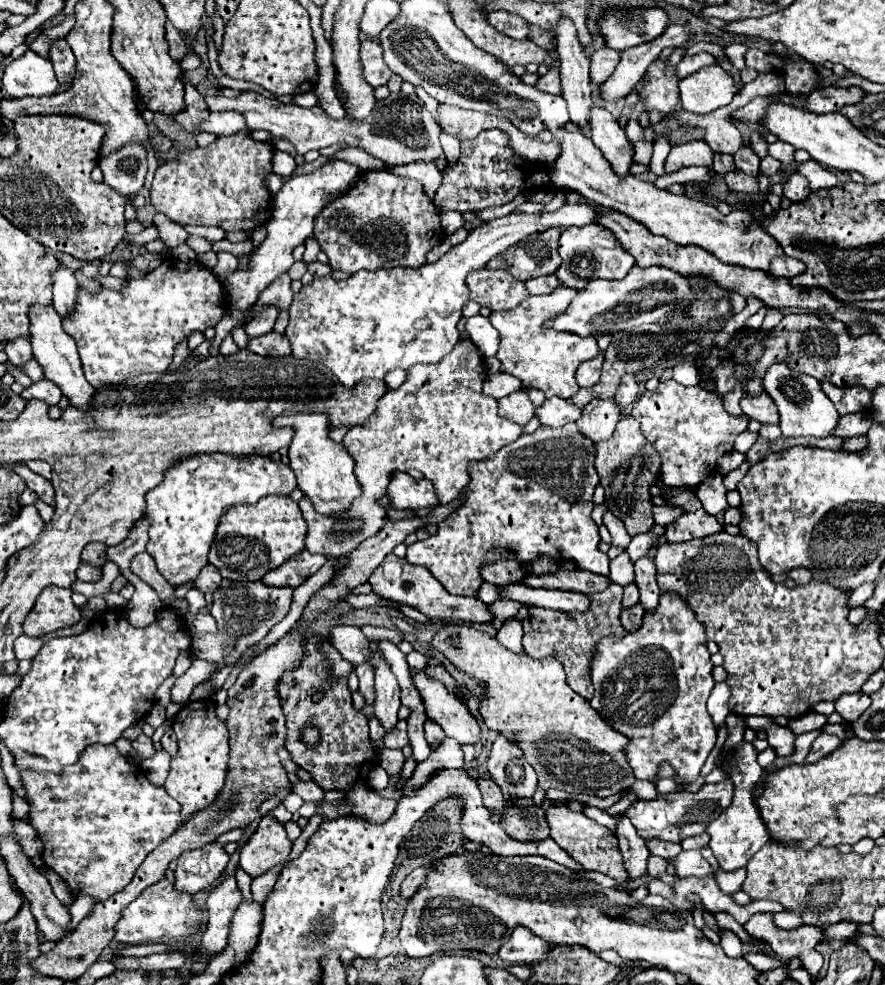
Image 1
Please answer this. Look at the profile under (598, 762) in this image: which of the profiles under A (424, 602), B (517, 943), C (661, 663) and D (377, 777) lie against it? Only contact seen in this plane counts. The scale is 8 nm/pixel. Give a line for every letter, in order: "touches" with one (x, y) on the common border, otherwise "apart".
A: touches (461, 620)
B: apart
C: touches (620, 733)
D: apart

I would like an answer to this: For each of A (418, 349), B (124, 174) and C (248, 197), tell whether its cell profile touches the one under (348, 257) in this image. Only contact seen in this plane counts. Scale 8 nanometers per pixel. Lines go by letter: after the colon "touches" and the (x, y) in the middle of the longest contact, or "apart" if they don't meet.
A: touches (388, 268)
B: apart
C: apart

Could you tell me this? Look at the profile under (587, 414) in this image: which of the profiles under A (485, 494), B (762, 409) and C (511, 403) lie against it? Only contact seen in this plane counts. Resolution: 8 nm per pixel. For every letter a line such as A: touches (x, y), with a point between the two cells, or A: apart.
A: touches (584, 434)
B: apart
C: apart

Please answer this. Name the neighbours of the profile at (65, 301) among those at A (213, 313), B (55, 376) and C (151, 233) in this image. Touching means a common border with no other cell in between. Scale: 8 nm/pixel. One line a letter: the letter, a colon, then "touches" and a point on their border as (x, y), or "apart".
A: touches (74, 304)
B: touches (56, 311)
C: apart

